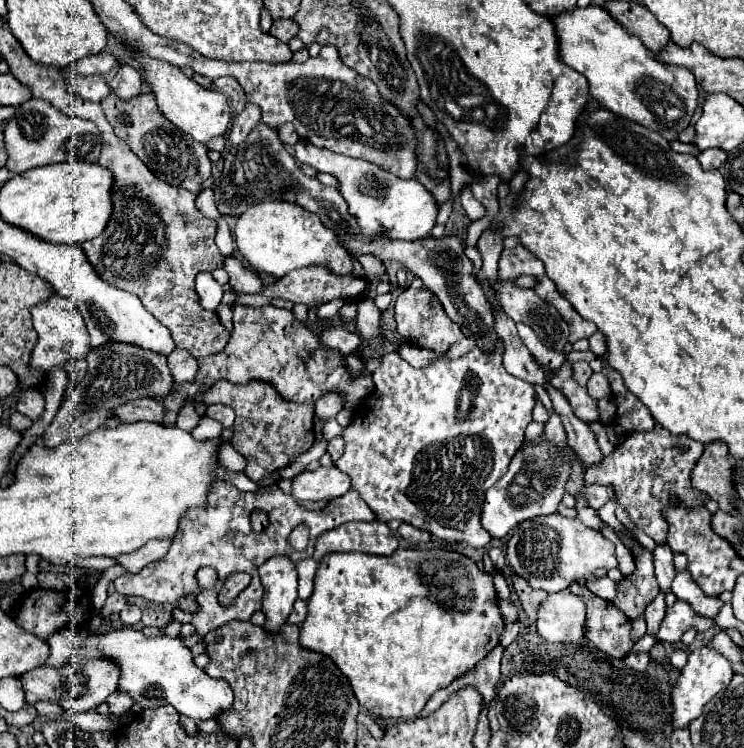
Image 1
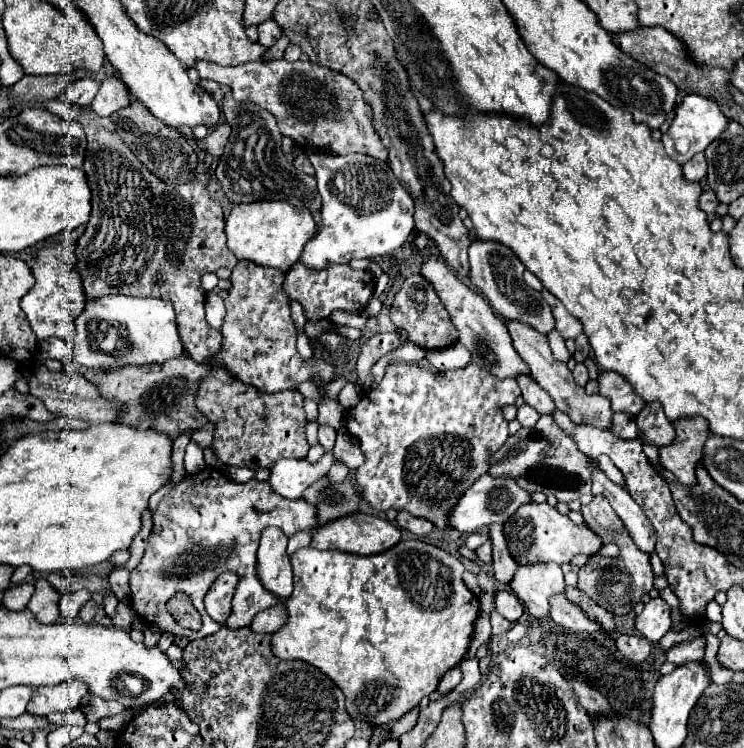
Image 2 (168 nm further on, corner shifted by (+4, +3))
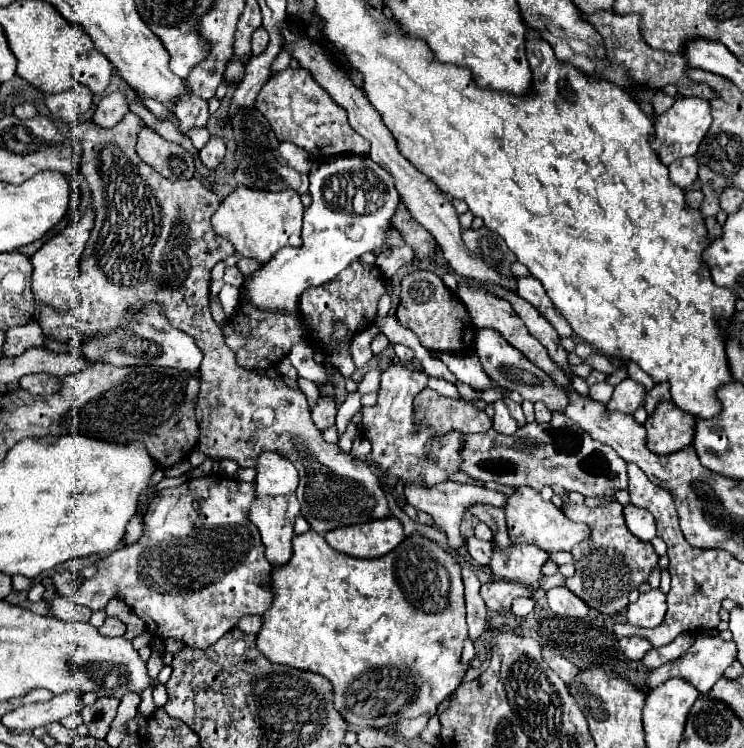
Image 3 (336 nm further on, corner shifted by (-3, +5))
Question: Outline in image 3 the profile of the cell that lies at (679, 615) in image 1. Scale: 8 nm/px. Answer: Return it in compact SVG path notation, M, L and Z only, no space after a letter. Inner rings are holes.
M650 590L646 594L640 594L636 602L630 602L626 608L628 622L640 628L654 628L658 626L666 616L666 594L660 590Z

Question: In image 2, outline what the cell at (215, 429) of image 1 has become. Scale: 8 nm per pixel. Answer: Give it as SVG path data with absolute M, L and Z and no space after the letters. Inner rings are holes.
M191 442L185 450L185 472L187 474L197 474L199 470L203 470L205 466L205 460L203 460L203 450Z

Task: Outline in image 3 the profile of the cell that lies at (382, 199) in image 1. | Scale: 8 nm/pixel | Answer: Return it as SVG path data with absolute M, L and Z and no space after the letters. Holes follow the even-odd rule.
M340 154L334 158L324 158L322 162L314 162L310 168L310 194L312 206L306 208L304 228L302 228L302 248L284 248L274 254L274 258L246 282L246 298L250 304L260 306L262 310L278 310L286 314L298 312L298 298L310 286L320 286L322 282L330 282L336 278L350 262L358 260L364 252L376 252L388 244L388 238L396 232L392 226L392 218L402 204L402 196L394 186L394 178L382 166L378 166L368 156L358 154Z

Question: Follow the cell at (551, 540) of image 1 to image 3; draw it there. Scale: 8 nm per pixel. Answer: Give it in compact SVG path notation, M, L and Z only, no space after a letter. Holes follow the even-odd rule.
M528 486L518 488L510 498L504 508L506 520L508 520L508 532L510 540L516 546L522 544L534 544L546 552L570 552L578 542L586 540L590 536L590 528L586 524L572 522L562 514L560 508L556 508L552 502L544 502L538 492L534 492Z

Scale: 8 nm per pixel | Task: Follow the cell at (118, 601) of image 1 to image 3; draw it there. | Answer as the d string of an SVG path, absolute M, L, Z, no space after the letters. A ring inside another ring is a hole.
M54 598L50 602L50 612L60 620L84 620L88 622L92 616L92 610L86 610L84 606L72 604L68 598Z

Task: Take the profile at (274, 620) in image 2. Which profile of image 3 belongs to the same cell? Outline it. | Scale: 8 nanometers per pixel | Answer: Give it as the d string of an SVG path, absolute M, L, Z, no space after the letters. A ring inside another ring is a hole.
M248 616L248 618L242 618L238 628L242 632L248 632L248 634L258 634L258 630L262 628L262 616Z

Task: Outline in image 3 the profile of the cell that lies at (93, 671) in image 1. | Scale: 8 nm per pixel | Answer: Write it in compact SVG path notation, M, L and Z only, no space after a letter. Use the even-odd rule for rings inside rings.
M66 692L52 696L50 702L40 704L28 704L22 706L10 714L2 716L2 724L8 730L22 732L22 730L34 730L38 726L44 726L48 722L60 722L66 716L80 714L84 708L82 696L78 692Z

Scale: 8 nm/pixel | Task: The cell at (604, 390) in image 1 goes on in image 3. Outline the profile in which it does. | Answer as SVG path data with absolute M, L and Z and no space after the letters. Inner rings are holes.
M600 382L600 384L590 386L590 398L598 400L598 402L608 402L610 396L612 396L612 392L614 392L614 386L610 386L606 382Z

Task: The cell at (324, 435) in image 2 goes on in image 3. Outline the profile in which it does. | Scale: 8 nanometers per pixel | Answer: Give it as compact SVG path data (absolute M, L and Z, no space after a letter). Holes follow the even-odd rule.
M320 396L316 408L312 410L312 420L314 424L324 432L326 428L334 426L334 420L336 420L336 404L326 398L326 396Z

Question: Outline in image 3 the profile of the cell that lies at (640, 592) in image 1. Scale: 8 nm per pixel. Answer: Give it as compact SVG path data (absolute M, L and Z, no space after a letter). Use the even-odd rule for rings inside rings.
M616 500L606 508L588 508L584 504L566 502L562 510L570 520L584 522L592 530L592 536L572 550L576 574L566 580L566 588L570 588L590 608L596 608L604 614L622 612L630 604L630 592L648 582L652 570L658 566L658 554L654 554L650 542L642 542L640 538L630 534L624 524L622 504Z

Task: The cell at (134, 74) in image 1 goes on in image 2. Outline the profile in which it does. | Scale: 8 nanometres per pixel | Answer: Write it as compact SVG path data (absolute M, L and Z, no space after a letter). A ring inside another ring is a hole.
M107 78L107 80L103 80L103 84L99 88L99 92L91 104L91 110L97 116L111 116L113 112L117 112L125 106L129 106L127 86L119 78Z

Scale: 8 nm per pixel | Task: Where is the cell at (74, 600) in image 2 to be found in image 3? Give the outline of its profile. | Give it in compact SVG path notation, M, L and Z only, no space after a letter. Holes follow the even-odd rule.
M208 474L190 478L178 488L160 490L144 516L144 534L134 546L122 546L108 554L98 564L98 574L80 584L70 596L72 602L100 610L106 602L120 594L120 598L146 622L156 638L178 638L186 646L206 648L222 638L228 630L250 614L264 614L270 608L274 592L270 590L272 566L264 558L262 538L258 528L250 522L248 510L254 502L254 482L240 482L236 478Z

